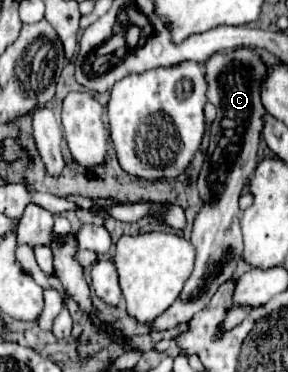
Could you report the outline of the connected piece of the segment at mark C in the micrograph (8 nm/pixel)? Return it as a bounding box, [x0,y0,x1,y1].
[150,47,268,331]

